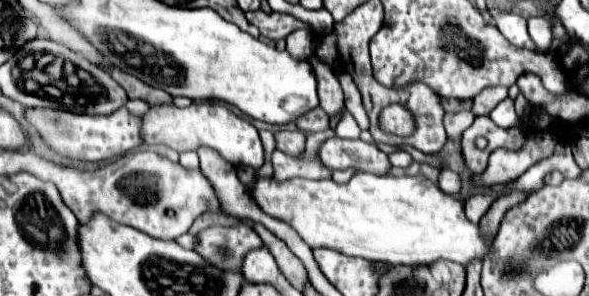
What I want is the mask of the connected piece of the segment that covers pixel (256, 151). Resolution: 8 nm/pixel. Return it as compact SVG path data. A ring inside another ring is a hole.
M192 103L190 107L170 107L170 109L150 109L142 125L156 125L156 135L160 141L166 141L168 147L176 151L196 151L198 147L210 147L218 151L232 165L248 165L252 169L260 169L264 165L264 147L258 137L258 131L252 123L232 113L222 103Z

